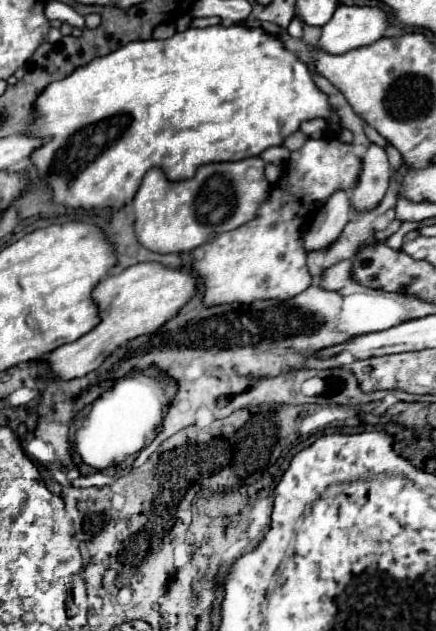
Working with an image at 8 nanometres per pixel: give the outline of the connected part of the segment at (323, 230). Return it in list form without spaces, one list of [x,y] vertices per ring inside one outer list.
[[[338,190],[326,200],[326,204],[314,214],[310,228],[304,236],[304,248],[306,250],[320,250],[332,242],[338,240],[344,226],[350,220],[352,204],[350,204],[350,192]]]

